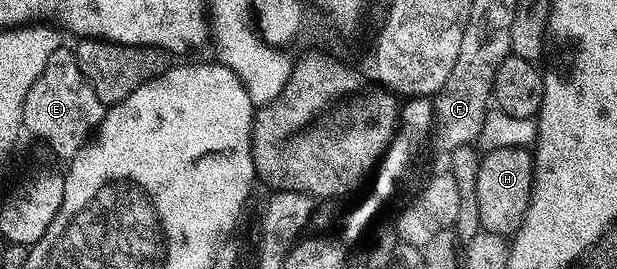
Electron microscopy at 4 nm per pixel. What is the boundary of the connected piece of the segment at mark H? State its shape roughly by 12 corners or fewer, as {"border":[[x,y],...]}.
{"border":[[532,152],[479,160],[480,230],[511,237],[533,194]]}

